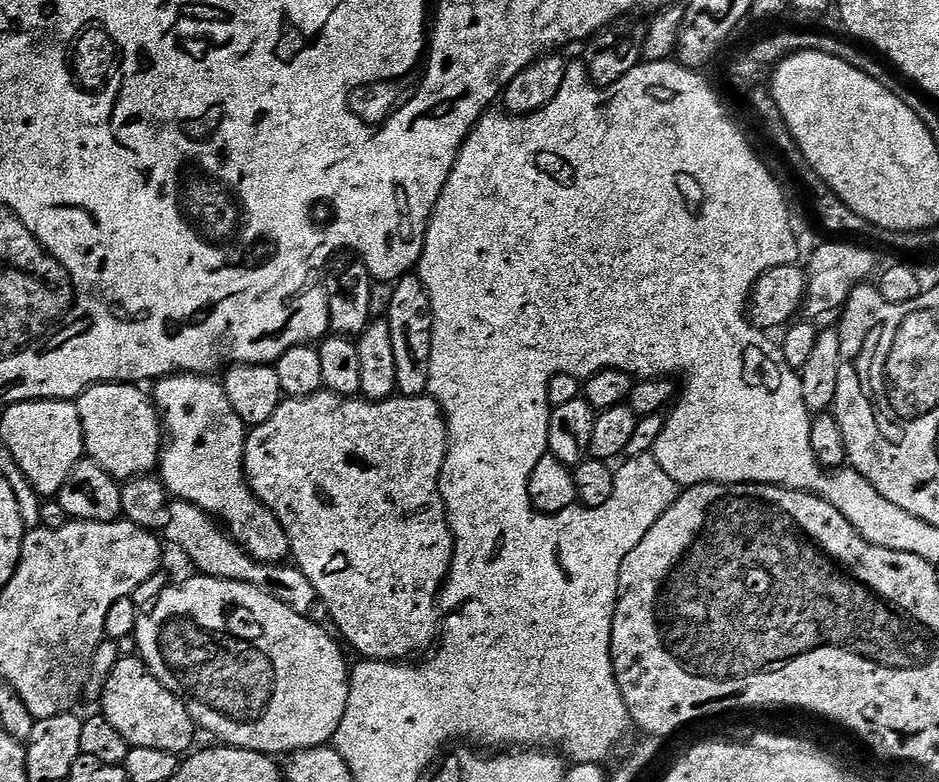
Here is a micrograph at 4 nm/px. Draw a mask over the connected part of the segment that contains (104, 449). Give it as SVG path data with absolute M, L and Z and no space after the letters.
M93 384L75 401L82 418L84 451L87 459L93 460L118 481L132 480L157 471L162 455L162 417L155 399L143 392L143 387L134 384Z

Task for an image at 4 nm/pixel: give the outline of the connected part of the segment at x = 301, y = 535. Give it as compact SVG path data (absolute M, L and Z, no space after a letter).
M327 390L315 392L312 396L293 396L286 398L278 406L278 410L274 410L274 415L270 418L270 422L262 422L255 425L247 433L244 441L244 477L248 479L248 484L252 488L252 492L267 508L275 514L278 522L282 522L282 526L286 530L286 534L290 538L290 546L292 547L290 556L296 567L302 570L302 574L306 574L306 578L310 578L310 582L314 586L316 595L321 605L328 607L328 616L336 623L335 631L342 637L343 643L349 649L353 648L357 652L357 657L366 660L395 660L397 662L407 661L415 652L420 652L428 643L433 643L434 637L439 633L442 627L442 613L440 611L440 589L443 588L445 580L448 578L448 571L452 568L452 528L448 525L448 512L444 508L444 499L440 493L440 475L442 474L442 466L444 460L448 456L448 423L444 421L444 412L438 406L438 402L431 396L425 394L423 396L402 396L395 395L390 400L366 400L357 398L356 396L339 396Z

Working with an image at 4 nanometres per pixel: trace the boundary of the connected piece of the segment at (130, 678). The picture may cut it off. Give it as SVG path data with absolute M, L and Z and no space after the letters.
M125 656L114 666L114 670L108 675L108 681L104 683L104 695L98 701L99 707L102 706L102 714L126 738L129 746L141 748L146 746L150 750L166 750L177 754L184 754L193 747L192 743L196 740L198 725L188 712L184 701L175 696L164 683L156 677L151 670L144 665L144 661L136 656Z

